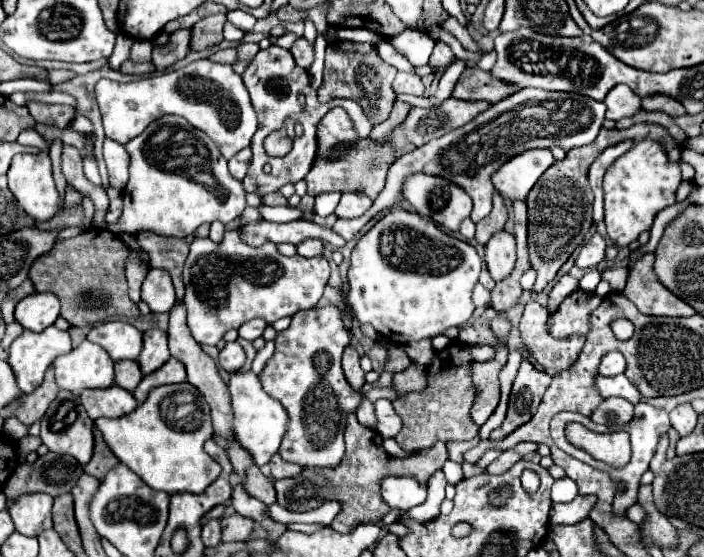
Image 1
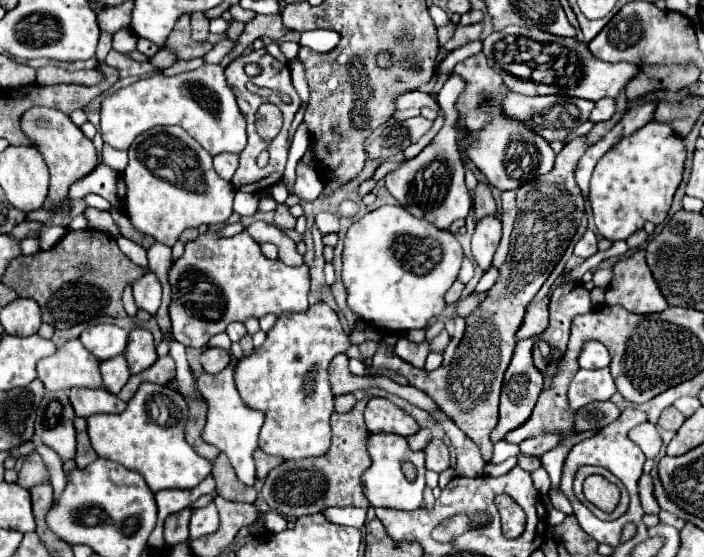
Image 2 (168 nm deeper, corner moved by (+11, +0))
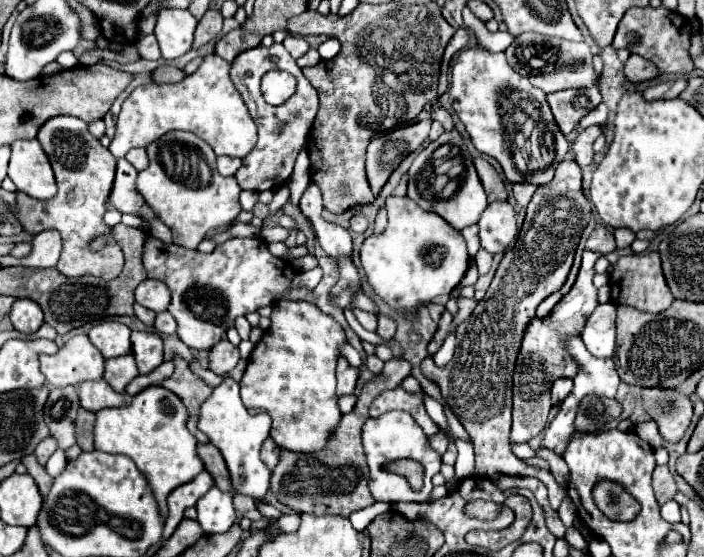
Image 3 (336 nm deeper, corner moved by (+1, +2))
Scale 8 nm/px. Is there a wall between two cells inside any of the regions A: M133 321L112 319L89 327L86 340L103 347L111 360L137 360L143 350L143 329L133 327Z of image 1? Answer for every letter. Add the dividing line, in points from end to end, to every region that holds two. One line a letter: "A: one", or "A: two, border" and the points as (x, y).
A: one

